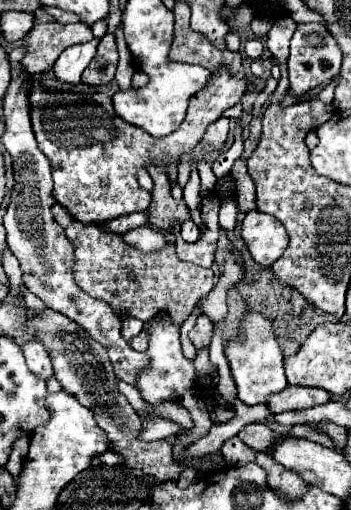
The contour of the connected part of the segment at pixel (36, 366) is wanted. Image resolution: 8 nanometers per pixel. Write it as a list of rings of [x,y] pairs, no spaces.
[[[33,338],[33,340],[27,340],[25,344],[21,344],[21,350],[25,354],[25,360],[27,360],[27,366],[39,376],[39,378],[49,378],[53,374],[53,368],[51,368],[51,358],[45,350],[45,346],[41,344],[41,340]]]

